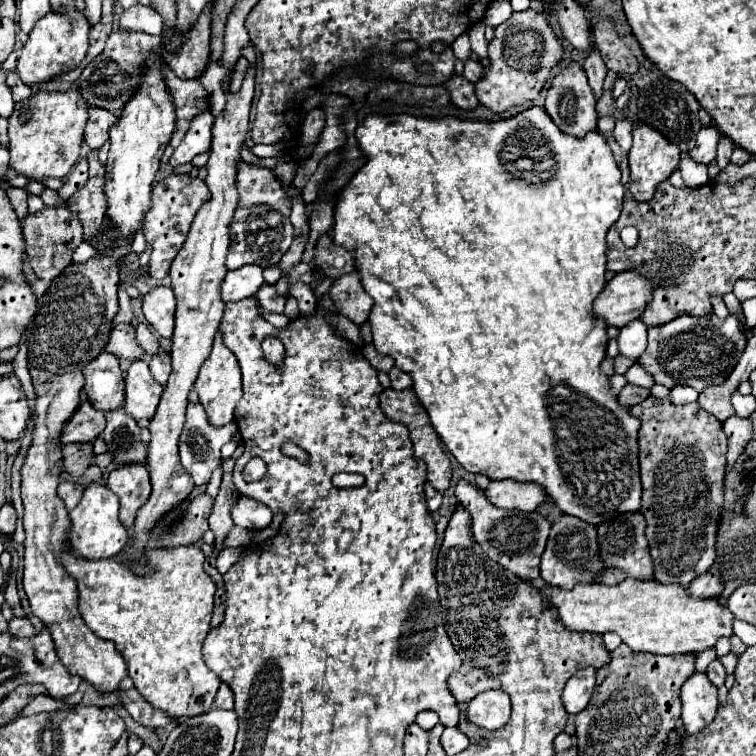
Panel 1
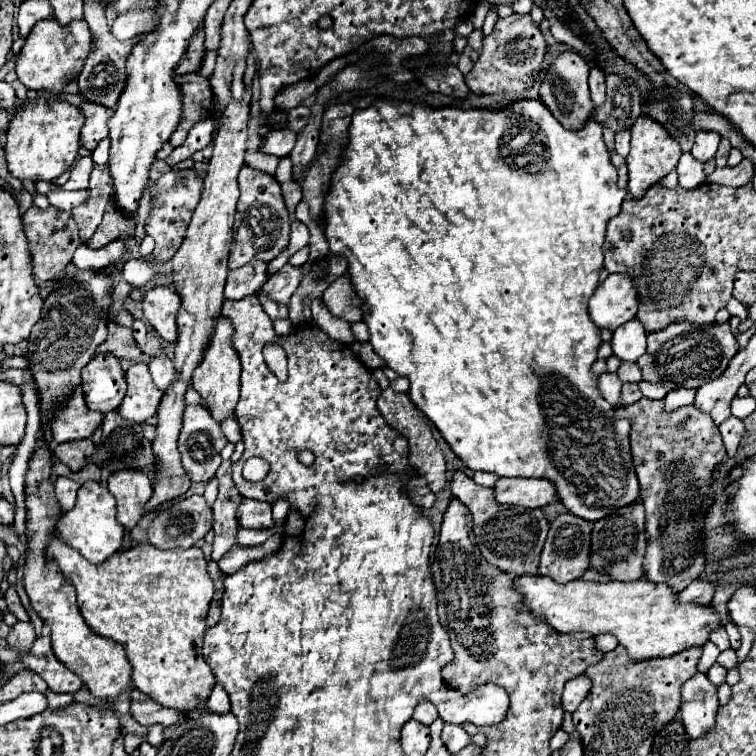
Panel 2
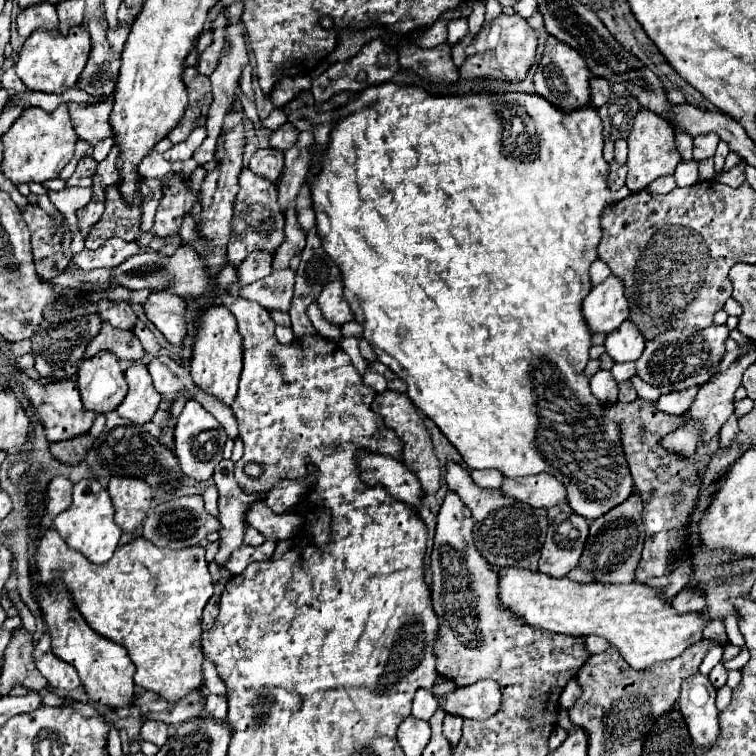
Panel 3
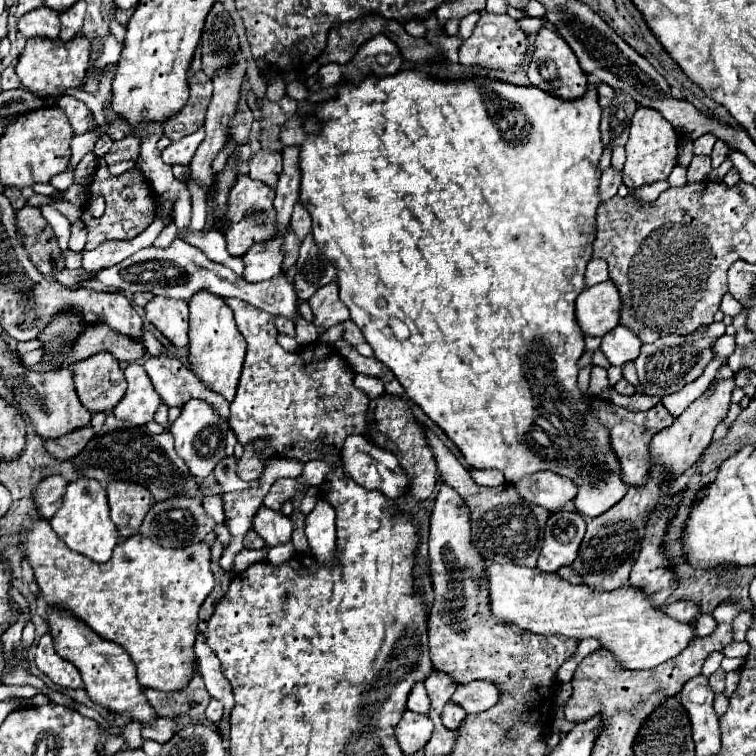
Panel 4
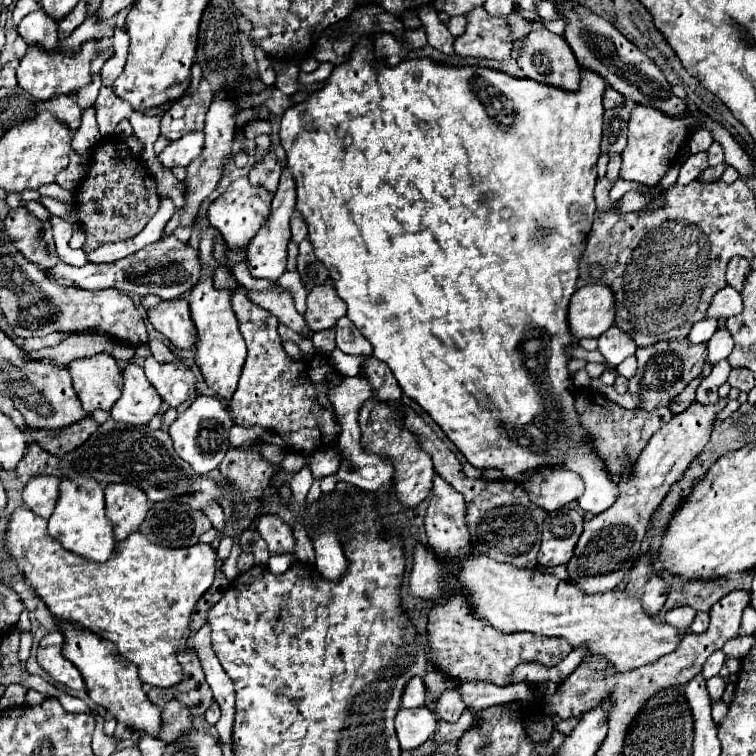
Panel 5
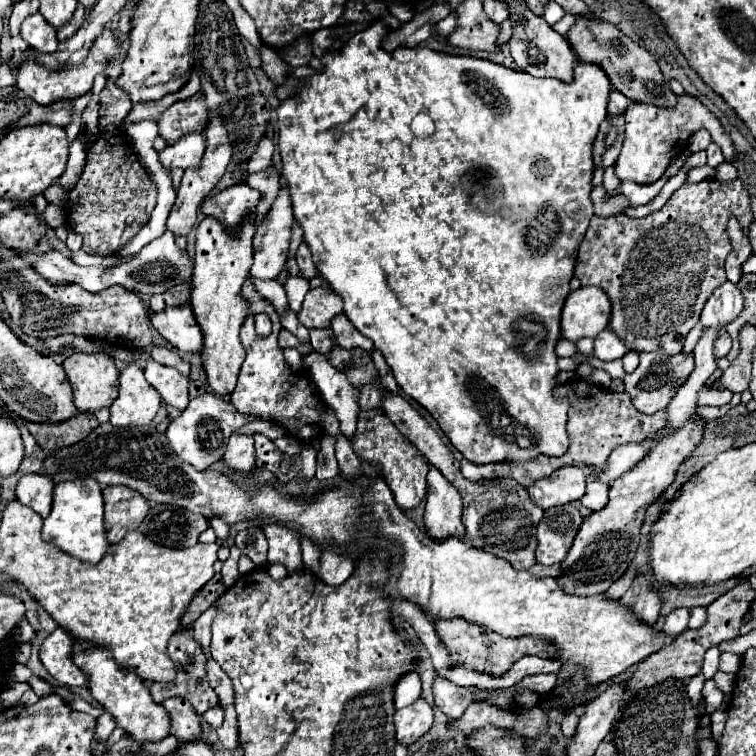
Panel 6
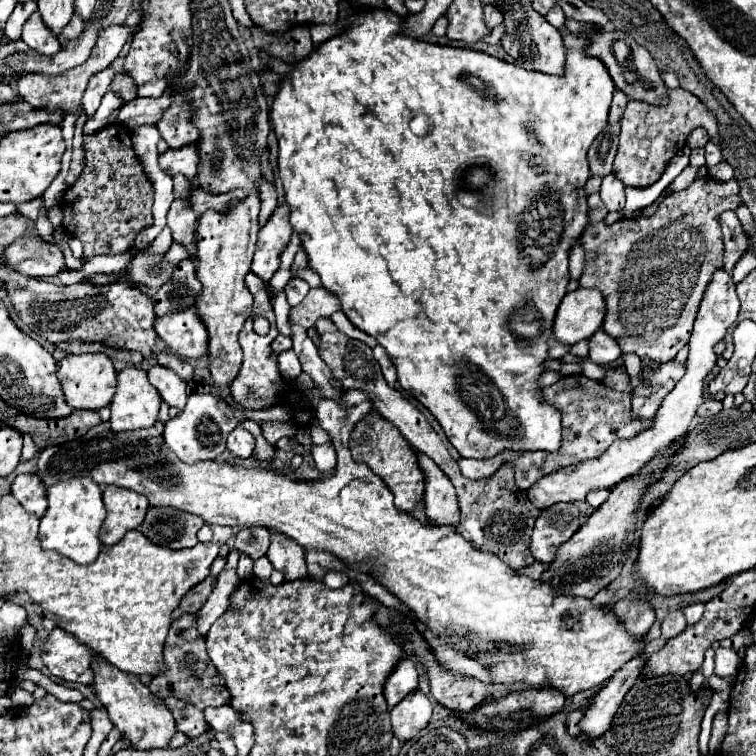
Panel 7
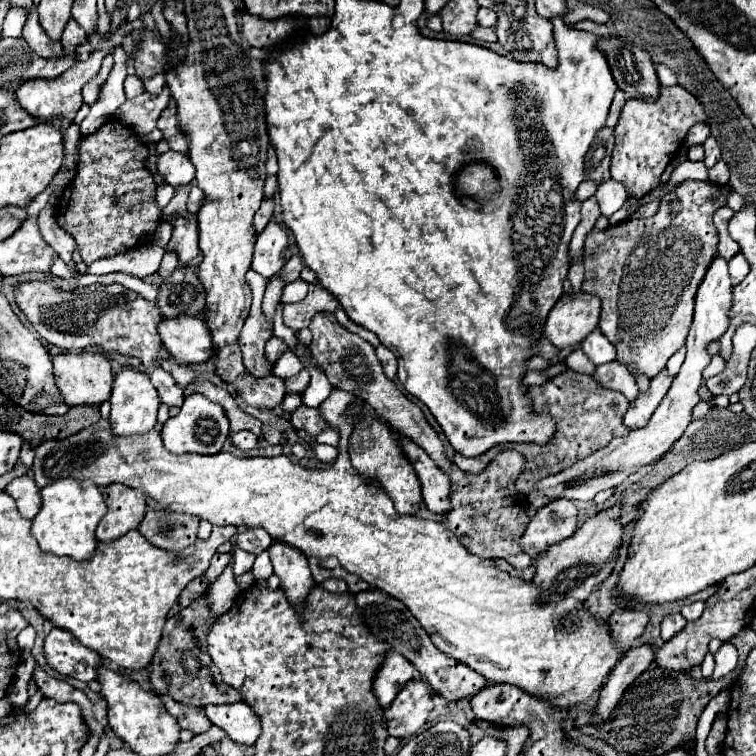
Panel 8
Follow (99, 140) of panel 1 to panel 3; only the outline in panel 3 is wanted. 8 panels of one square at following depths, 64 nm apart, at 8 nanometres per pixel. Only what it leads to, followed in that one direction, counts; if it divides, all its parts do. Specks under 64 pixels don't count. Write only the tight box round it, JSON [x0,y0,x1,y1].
[68,102,114,144]

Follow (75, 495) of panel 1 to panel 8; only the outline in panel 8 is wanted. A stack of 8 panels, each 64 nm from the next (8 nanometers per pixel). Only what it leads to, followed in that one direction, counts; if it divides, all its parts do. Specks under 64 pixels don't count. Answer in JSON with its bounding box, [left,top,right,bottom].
[6,476,42,518]

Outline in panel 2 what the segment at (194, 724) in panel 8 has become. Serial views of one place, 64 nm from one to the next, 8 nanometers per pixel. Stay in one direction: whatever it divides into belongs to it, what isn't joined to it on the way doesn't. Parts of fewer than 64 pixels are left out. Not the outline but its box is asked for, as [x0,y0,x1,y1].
[146,724,164,746]

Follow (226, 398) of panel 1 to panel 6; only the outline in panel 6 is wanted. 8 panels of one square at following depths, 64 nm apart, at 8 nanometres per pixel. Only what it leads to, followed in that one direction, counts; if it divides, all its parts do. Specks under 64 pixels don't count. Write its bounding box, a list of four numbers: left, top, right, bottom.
[192,216,256,396]

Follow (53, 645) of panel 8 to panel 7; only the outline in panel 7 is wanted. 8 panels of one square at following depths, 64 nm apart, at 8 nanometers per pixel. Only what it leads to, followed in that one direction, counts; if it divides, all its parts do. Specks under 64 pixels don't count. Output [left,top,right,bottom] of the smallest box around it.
[42,628,94,684]

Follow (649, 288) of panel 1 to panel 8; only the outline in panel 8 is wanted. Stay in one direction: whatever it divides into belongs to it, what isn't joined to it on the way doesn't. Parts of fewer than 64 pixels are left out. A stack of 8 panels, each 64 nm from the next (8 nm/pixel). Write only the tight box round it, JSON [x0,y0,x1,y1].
[544,292,600,348]

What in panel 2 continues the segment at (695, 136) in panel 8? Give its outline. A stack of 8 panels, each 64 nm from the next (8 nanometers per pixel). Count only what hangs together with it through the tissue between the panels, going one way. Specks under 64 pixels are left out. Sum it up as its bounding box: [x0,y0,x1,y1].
[692,130,720,162]

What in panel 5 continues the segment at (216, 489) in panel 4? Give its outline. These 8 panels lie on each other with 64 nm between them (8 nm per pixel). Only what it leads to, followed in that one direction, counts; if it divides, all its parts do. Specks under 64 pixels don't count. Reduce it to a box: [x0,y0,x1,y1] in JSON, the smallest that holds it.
[204,504,226,532]

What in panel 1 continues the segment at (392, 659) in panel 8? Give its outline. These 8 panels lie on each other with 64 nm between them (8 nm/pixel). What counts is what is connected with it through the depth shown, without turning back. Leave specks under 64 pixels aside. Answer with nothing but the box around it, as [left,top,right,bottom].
[416,712,438,730]

